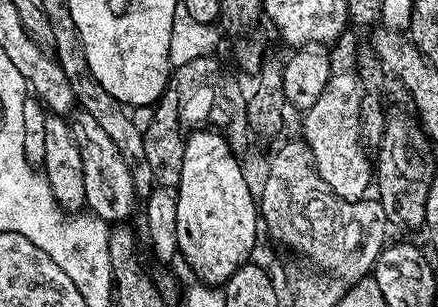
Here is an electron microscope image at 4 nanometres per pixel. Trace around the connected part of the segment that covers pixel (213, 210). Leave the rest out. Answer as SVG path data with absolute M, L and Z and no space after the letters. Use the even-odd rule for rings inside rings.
M195 129L185 140L180 183L175 191L178 254L181 259L183 255L200 284L222 285L254 256L259 231L261 235L257 195L247 184L240 156L231 151L218 131Z

